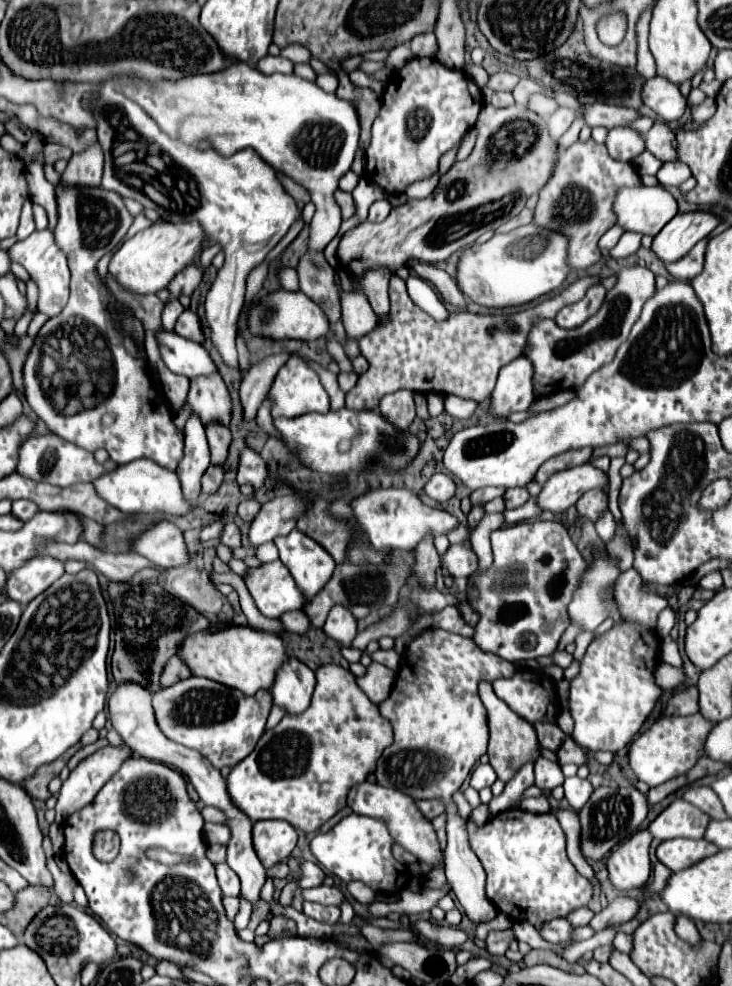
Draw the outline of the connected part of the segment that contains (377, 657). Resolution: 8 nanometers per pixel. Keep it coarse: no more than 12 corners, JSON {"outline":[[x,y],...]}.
{"outline":[[377,649],[371,655],[391,669],[399,667],[401,655],[395,649]]}

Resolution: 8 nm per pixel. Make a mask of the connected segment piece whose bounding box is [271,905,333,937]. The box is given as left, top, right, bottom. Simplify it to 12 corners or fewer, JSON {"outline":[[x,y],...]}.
{"outline":[[273,905],[273,915],[287,915],[301,937],[331,937],[333,925],[305,917],[295,909]]}

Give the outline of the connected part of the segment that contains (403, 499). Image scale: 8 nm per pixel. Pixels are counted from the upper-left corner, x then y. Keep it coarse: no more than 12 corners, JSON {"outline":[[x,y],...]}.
{"outline":[[371,489],[351,501],[375,549],[411,551],[453,515],[409,489]]}

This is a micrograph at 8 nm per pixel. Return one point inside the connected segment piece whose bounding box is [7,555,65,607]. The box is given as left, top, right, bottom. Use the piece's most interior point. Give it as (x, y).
(24, 583)

